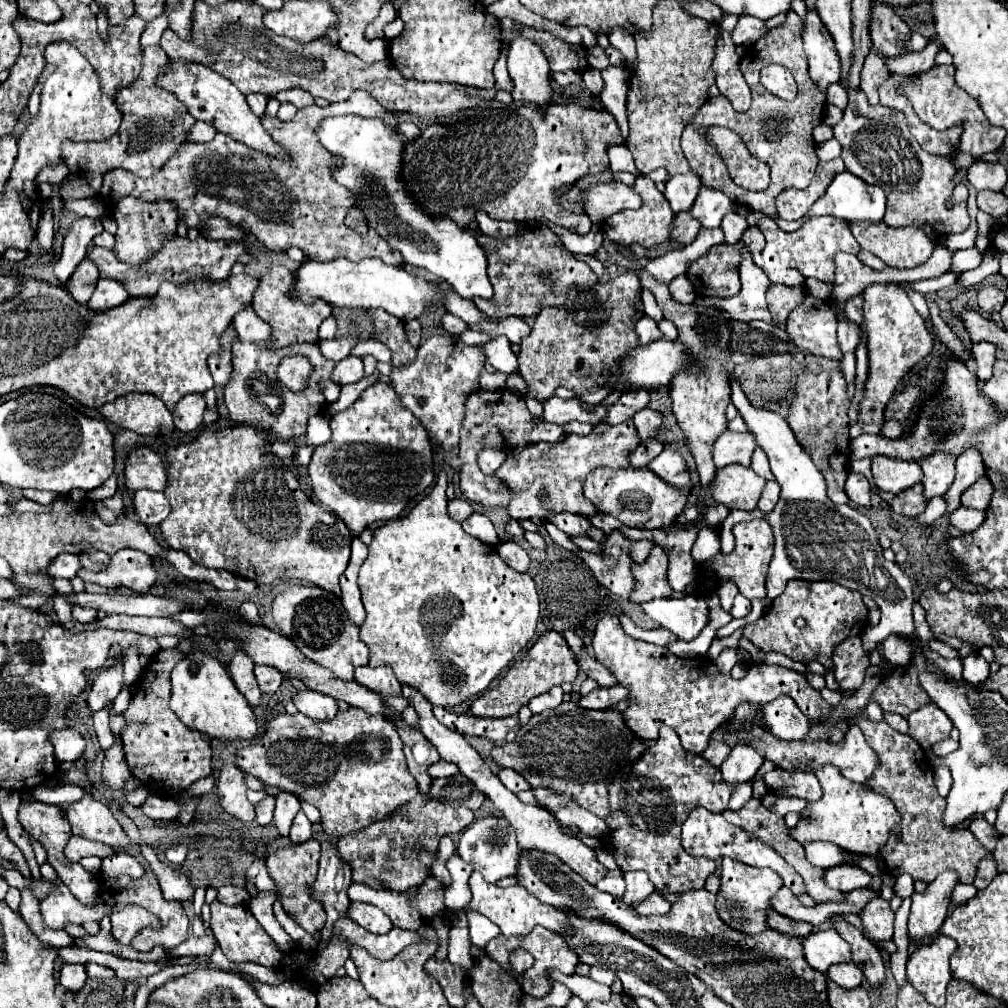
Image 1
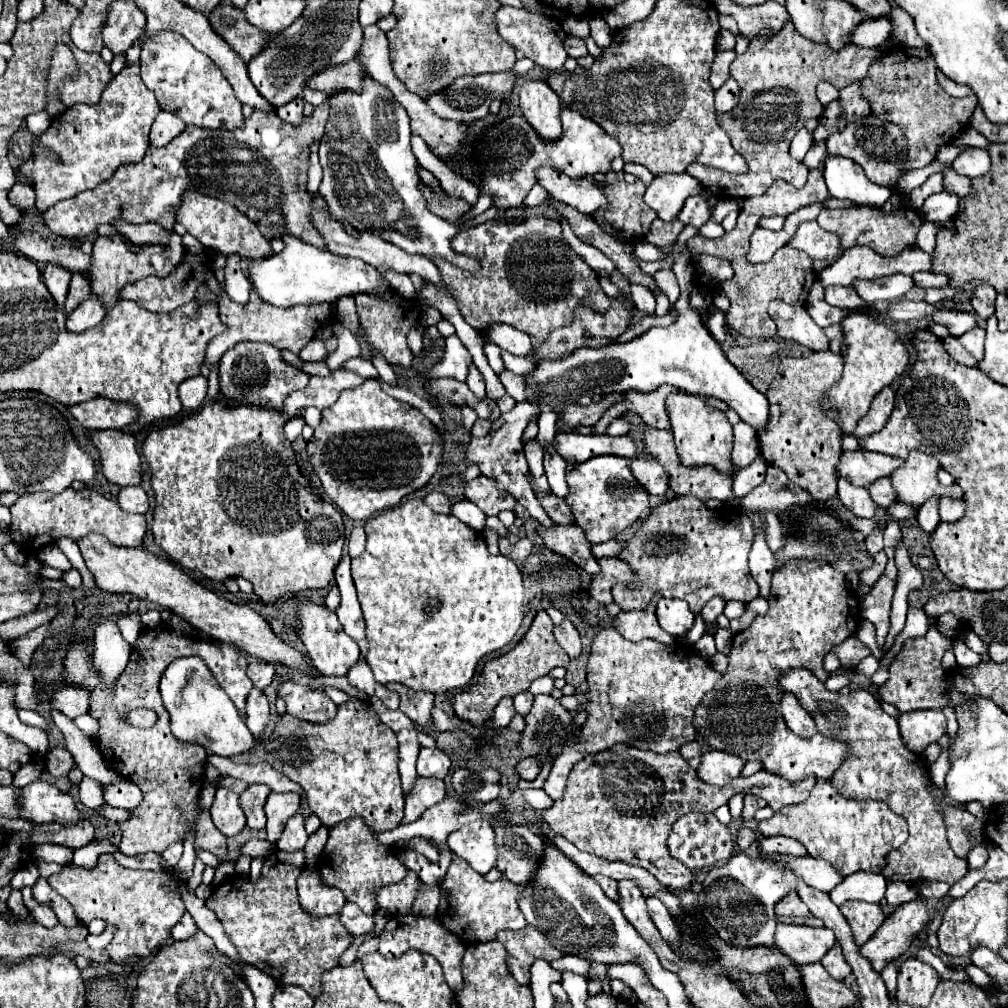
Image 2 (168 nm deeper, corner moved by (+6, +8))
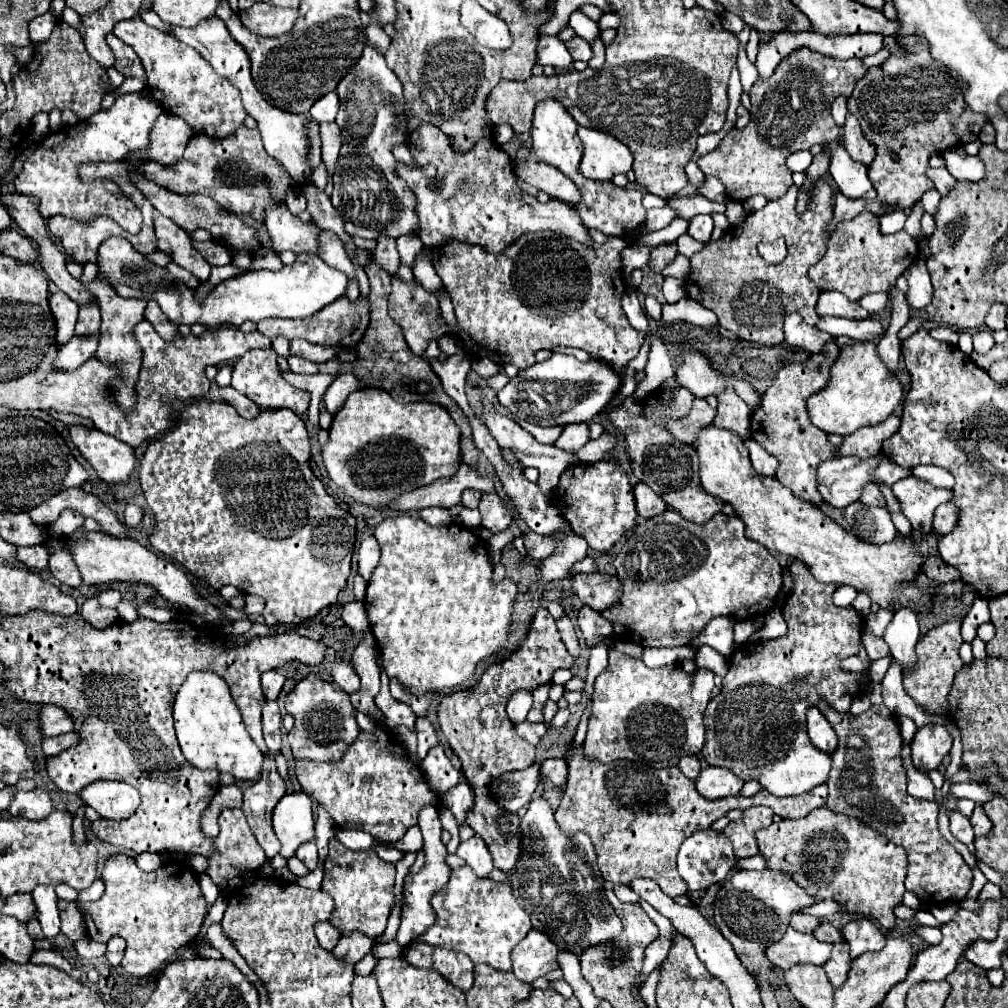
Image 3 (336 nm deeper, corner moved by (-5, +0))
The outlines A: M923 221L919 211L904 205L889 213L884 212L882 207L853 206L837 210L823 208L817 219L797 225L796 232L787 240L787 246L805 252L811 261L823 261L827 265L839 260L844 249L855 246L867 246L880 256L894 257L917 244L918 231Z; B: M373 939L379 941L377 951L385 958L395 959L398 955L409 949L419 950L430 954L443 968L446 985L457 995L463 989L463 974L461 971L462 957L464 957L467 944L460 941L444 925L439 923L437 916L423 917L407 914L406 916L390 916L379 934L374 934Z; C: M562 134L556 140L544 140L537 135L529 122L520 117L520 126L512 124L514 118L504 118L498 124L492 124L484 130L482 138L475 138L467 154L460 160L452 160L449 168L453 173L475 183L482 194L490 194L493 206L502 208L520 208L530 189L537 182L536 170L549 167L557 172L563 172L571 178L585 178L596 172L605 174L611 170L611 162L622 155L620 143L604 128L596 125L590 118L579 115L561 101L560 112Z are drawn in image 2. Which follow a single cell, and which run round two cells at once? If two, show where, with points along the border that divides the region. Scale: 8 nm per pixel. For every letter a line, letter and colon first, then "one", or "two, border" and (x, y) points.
A: two, border (817, 219), (817, 222), (822, 227), (836, 234), (843, 249)
B: one
C: one

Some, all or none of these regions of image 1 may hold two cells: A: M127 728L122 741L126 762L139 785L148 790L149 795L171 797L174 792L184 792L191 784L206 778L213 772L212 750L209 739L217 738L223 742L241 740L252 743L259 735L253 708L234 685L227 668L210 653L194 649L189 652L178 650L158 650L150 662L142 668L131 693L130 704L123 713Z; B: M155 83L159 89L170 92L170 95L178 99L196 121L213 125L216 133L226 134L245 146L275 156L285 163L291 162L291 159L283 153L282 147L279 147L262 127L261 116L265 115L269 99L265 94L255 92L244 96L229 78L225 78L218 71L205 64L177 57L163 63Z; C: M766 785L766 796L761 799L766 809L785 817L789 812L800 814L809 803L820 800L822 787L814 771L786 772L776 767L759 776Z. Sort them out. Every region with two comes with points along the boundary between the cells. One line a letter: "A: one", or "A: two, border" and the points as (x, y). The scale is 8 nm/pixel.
A: two, border (186, 654), (170, 672), (169, 708), (186, 726), (209, 738)
B: two, border (246, 96), (245, 102), (248, 107), (260, 118)
C: two, border (767, 793), (778, 796), (794, 796), (806, 799), (809, 802)

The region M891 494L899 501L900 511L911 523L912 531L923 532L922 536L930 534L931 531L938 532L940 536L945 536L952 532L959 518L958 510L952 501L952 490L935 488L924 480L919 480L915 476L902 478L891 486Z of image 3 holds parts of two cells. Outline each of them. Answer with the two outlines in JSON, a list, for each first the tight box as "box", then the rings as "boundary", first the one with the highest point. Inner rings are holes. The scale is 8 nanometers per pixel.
[{"box":[891,475,952,537],"boundary":[[[912,475],[893,484],[891,494],[899,501],[900,511],[911,523],[912,531],[923,532],[923,537],[932,531],[936,508],[952,501],[951,489],[935,488]]]},{"box":[932,501,959,536],"boundary":[[[953,501],[941,504],[936,508],[933,515],[932,531],[938,532],[940,536],[945,536],[952,532],[959,518],[958,510]]]}]

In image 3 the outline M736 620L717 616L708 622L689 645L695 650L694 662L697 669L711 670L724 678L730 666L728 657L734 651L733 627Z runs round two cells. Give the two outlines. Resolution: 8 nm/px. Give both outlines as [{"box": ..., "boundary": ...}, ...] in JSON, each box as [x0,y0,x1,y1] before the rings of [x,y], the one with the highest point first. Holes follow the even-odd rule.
[{"box":[689,616,736,657],"boundary":[[[717,616],[706,624],[697,637],[691,639],[689,645],[694,650],[707,645],[721,655],[730,657],[735,647],[733,643],[735,624],[736,620],[727,618],[727,616]]]},{"box":[694,645,730,678],"boundary":[[[707,645],[701,646],[695,650],[694,662],[697,669],[711,670],[717,676],[724,678],[730,666],[728,657],[716,652],[714,648]]]}]

